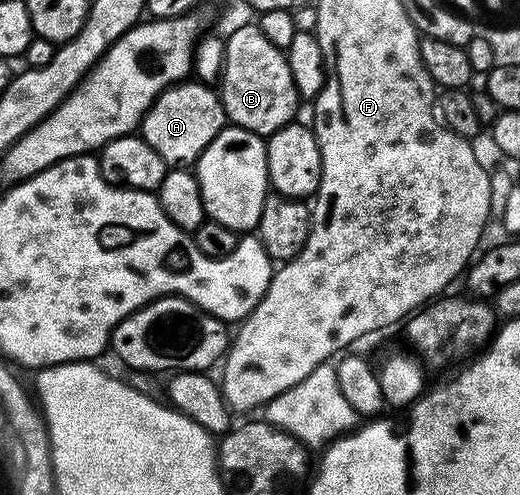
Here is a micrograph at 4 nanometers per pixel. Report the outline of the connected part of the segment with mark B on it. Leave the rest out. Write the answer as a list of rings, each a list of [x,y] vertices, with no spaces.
[[[254,23],[233,28],[225,36],[225,40],[226,60],[220,69],[220,75],[222,75],[220,98],[227,120],[233,126],[243,127],[263,137],[269,137],[272,133],[276,133],[276,129],[295,122],[296,117],[290,114],[290,111],[294,112],[296,116],[299,114],[300,100],[296,81],[292,81],[292,69],[286,71],[288,67],[286,52],[281,51],[276,45],[272,45],[272,41],[268,41],[268,37],[264,37],[262,30]]]

